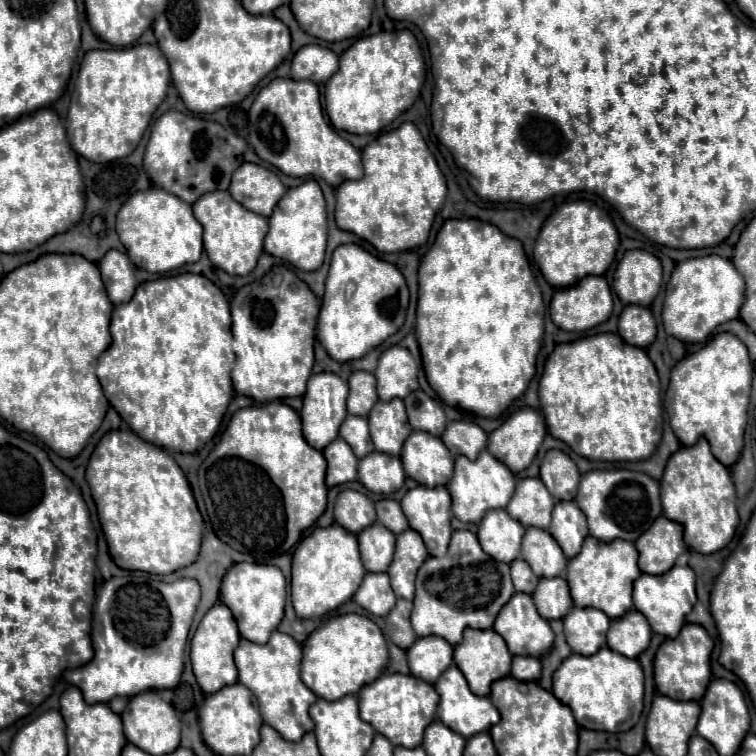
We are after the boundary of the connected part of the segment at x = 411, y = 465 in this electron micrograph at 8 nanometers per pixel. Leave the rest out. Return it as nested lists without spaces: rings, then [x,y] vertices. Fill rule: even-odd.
[[[413,431],[403,445],[401,461],[407,477],[419,485],[439,487],[447,485],[451,479],[455,459],[451,453],[447,453],[447,447],[439,437],[431,437],[431,433],[423,431]]]

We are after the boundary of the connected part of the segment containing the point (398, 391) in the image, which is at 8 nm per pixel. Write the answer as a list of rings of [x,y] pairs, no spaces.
[[[395,345],[387,349],[379,357],[379,365],[375,369],[379,399],[405,399],[409,393],[419,389],[419,370],[419,362],[405,347]]]

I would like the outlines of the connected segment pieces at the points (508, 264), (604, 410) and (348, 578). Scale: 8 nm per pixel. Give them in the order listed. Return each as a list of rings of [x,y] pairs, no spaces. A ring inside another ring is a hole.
[[[449,219],[449,221],[443,223],[441,231],[437,233],[437,239],[435,239],[433,247],[421,259],[418,270],[418,285],[414,334],[419,349],[421,349],[423,369],[425,369],[429,385],[439,395],[439,399],[443,403],[451,405],[451,407],[461,409],[461,411],[469,411],[469,413],[475,413],[475,415],[481,415],[481,417],[497,419],[519,395],[525,393],[531,377],[535,375],[535,361],[537,361],[537,353],[541,349],[541,341],[543,341],[543,297],[541,297],[541,289],[537,287],[535,277],[531,273],[531,267],[529,267],[529,261],[527,261],[527,255],[523,251],[521,241],[517,241],[513,237],[507,237],[495,225],[485,223],[481,219]]]
[[[599,333],[573,343],[557,345],[545,363],[545,371],[539,381],[539,401],[549,433],[555,439],[565,441],[577,455],[591,461],[649,459],[661,441],[663,417],[655,365],[643,349],[627,345],[615,333]]]
[[[341,525],[315,529],[305,537],[293,553],[293,577],[291,577],[291,599],[297,617],[315,619],[337,611],[349,601],[363,581],[365,569],[359,559],[357,537],[347,533]]]

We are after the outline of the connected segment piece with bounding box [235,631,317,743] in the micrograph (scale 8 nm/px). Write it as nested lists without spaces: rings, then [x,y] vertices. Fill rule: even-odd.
[[[275,631],[267,645],[255,645],[247,639],[241,639],[239,647],[235,649],[235,665],[239,669],[239,683],[251,689],[259,701],[263,723],[271,725],[285,741],[293,743],[299,741],[305,733],[313,731],[309,707],[317,701],[317,697],[299,677],[301,645],[293,637]]]

